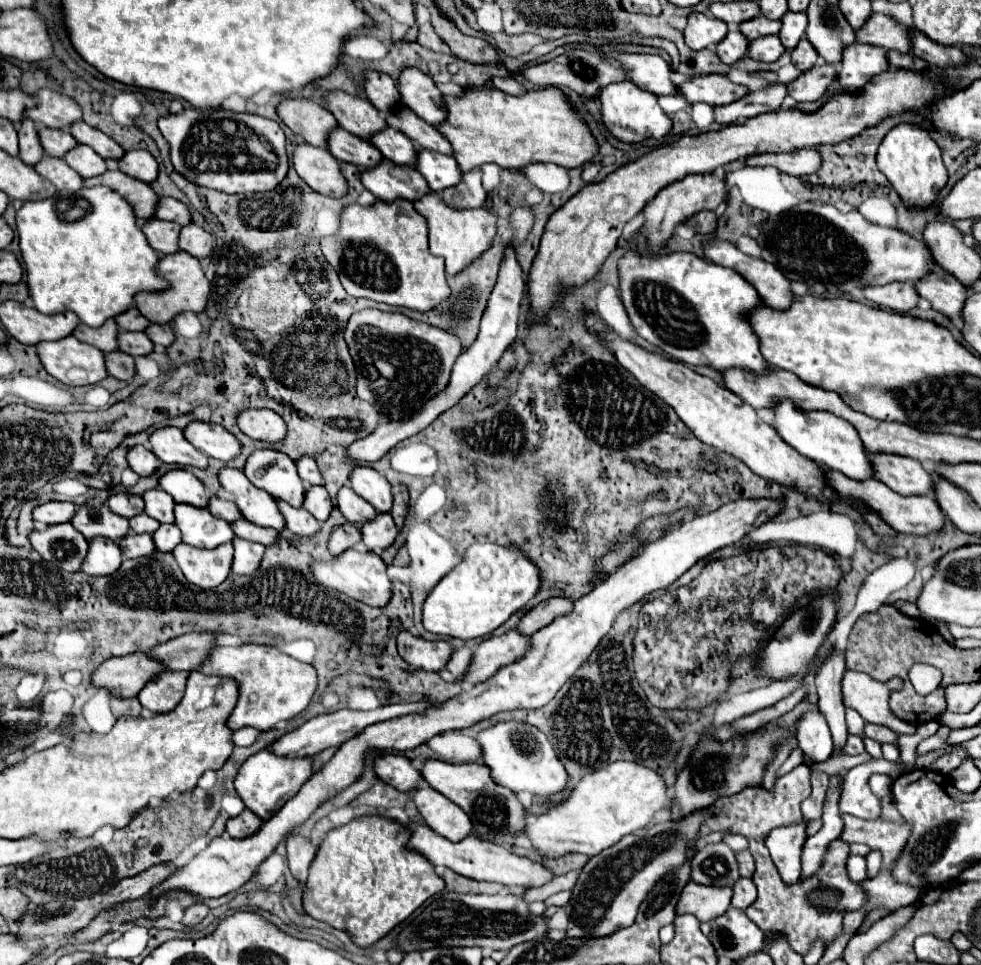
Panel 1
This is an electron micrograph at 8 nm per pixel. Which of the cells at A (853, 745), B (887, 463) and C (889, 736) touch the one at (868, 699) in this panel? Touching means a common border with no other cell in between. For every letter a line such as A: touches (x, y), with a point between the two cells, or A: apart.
A: apart
B: apart
C: touches (883, 726)

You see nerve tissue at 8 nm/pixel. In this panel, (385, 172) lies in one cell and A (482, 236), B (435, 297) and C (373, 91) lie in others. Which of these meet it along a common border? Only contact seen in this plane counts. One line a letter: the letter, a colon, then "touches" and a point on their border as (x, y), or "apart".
A: touches (421, 196)
B: touches (394, 200)
C: apart

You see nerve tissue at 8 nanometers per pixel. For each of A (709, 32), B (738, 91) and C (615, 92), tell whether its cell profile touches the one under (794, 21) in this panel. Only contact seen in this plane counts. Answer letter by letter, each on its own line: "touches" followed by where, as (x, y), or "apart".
A: apart
B: apart
C: apart

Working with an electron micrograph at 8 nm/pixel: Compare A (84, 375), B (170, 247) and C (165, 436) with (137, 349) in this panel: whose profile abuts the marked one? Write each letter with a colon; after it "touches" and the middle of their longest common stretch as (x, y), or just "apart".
A: apart
B: apart
C: apart

